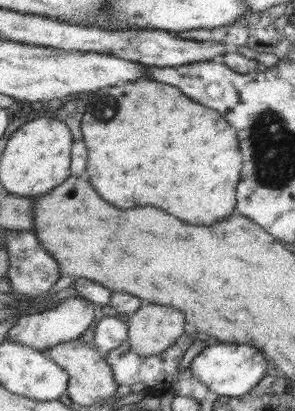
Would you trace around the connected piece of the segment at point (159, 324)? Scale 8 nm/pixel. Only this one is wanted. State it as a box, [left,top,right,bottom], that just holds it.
[128,303,189,356]

